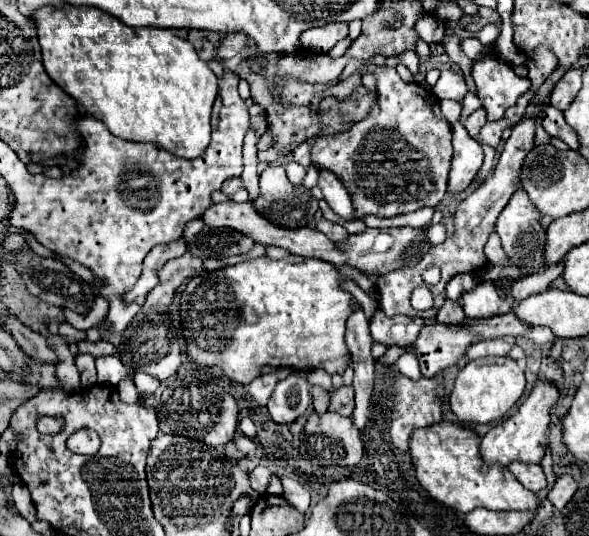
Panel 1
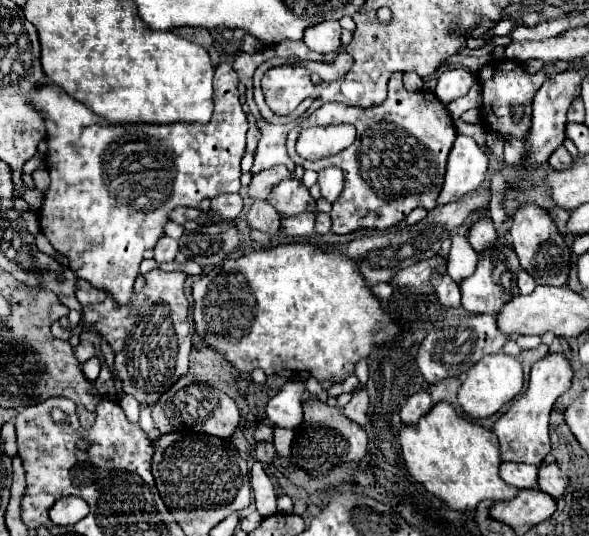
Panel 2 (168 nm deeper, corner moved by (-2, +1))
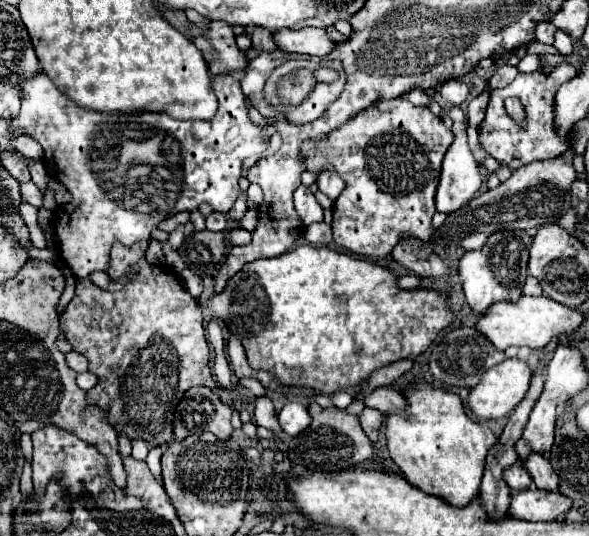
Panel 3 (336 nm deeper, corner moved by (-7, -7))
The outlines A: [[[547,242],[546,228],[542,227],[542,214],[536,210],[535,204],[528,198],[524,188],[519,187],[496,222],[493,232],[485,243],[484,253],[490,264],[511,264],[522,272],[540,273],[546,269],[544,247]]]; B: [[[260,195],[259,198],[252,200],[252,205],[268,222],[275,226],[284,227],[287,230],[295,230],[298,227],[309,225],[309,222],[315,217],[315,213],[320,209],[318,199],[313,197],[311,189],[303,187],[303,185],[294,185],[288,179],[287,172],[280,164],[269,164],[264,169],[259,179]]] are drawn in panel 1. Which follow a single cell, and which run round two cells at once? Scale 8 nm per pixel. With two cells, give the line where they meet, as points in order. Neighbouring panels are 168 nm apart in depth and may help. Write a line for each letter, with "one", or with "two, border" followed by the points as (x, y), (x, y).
A: two, border (496, 231), (503, 247), (509, 262)
B: one

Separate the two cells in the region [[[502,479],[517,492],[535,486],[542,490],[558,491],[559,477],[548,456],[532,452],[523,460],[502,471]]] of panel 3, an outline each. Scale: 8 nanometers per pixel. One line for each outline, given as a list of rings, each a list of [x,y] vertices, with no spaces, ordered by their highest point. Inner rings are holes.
[[[532,452],[521,460],[521,465],[523,465],[523,468],[527,470],[528,475],[532,478],[535,488],[558,491],[559,477],[552,464],[550,464],[548,456],[539,452]]]
[[[521,460],[503,470],[502,479],[512,490],[516,491],[516,493],[533,486],[532,478],[530,478],[527,470],[521,465]]]

